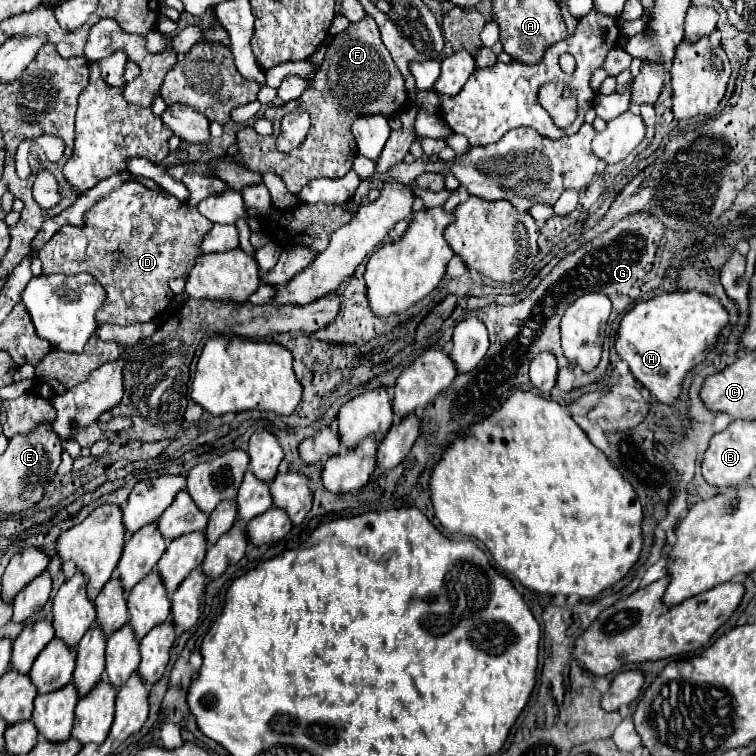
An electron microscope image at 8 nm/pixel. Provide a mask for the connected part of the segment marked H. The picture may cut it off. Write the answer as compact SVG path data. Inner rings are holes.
M698 290L666 292L638 302L620 320L614 348L628 362L634 378L664 404L674 404L684 376L704 360L720 330L728 324L728 312L714 298Z

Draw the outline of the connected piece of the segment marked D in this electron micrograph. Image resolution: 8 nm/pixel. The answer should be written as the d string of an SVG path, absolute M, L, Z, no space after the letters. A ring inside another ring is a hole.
M124 182L114 188L110 194L102 196L86 214L84 224L78 226L64 226L60 228L38 252L42 260L44 274L92 274L102 288L106 290L106 306L102 306L96 314L98 322L110 324L136 324L136 322L150 322L160 316L172 302L174 294L168 288L172 278L186 278L198 258L200 240L208 234L212 222L204 218L198 208L180 202L176 196L168 192L160 192L156 188L148 188L142 182Z

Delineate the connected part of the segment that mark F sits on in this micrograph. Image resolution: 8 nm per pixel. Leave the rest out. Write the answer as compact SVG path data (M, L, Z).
M364 16L360 22L350 24L348 30L332 38L326 58L312 80L310 88L302 92L302 98L288 102L284 106L268 106L264 118L268 118L274 128L280 126L284 114L302 106L310 112L312 128L308 138L292 152L284 154L276 150L276 136L258 136L254 128L242 128L238 132L238 164L252 172L274 172L278 174L292 194L298 194L304 184L314 178L344 178L352 168L356 156L356 140L350 132L352 120L366 112L384 112L394 116L408 106L408 94L404 90L404 78L396 68L390 52L380 40L380 30L372 16Z

